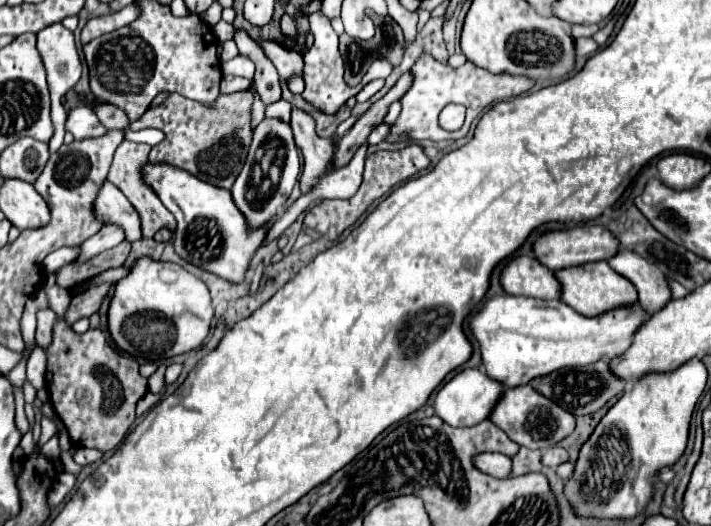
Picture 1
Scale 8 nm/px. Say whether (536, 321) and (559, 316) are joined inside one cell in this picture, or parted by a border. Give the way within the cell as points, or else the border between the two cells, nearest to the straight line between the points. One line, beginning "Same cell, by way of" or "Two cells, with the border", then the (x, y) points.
Same cell, by way of (552, 315)

